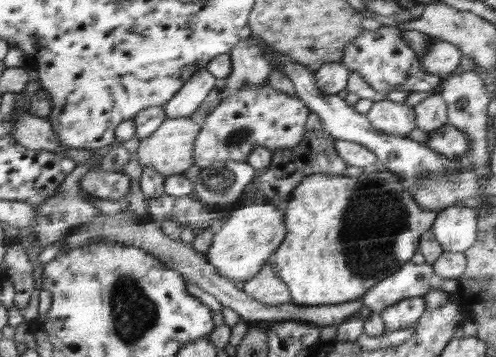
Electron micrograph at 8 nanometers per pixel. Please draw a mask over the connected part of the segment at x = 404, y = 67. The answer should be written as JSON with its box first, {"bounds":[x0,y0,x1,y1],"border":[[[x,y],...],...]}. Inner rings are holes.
{"bounds":[342,25,441,93],"border":[[[381,25],[379,29],[369,31],[365,29],[361,36],[347,42],[346,54],[342,63],[350,72],[358,72],[363,80],[380,93],[388,93],[401,86],[407,92],[425,92],[435,89],[441,77],[423,70],[417,52],[403,40],[398,28]]]}

